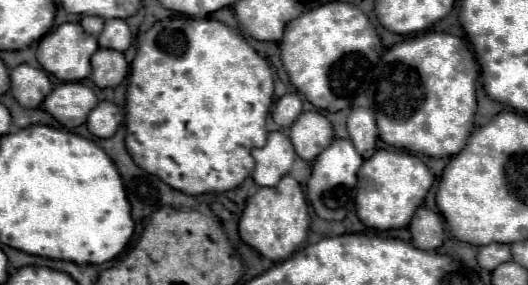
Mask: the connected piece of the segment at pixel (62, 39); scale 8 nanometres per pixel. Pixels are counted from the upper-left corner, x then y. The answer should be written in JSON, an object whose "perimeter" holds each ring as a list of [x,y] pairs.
{"perimeter":[[[62,23],[50,31],[38,45],[38,63],[60,81],[80,81],[92,73],[90,57],[98,49],[96,37],[90,37],[78,23]]]}

